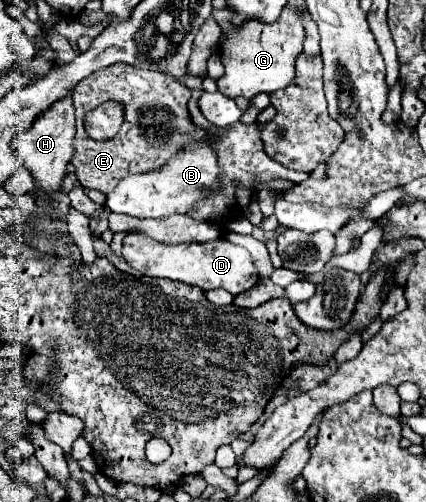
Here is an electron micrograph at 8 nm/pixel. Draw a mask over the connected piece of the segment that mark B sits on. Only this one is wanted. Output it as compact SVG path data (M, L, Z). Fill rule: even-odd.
M200 143L194 149L180 151L178 157L168 161L160 171L130 175L122 179L120 185L116 185L116 189L106 195L106 207L112 213L126 213L138 219L160 219L172 213L188 213L194 205L192 201L200 201L218 187L216 163L216 153L206 143Z

